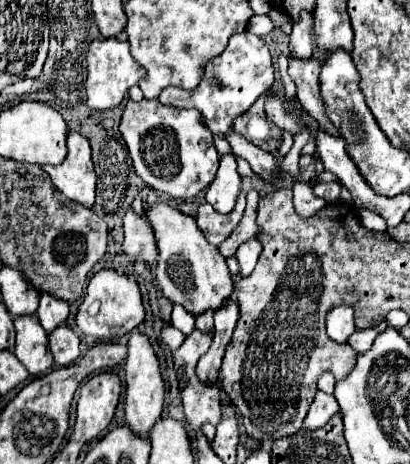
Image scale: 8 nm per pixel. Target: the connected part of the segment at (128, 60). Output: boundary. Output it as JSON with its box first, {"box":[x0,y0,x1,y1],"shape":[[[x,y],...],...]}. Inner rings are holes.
{"box":[86,37,144,111],"shape":[[[112,37],[112,39],[94,39],[88,47],[88,77],[86,77],[86,93],[88,93],[88,107],[106,111],[118,107],[124,97],[128,95],[130,87],[136,85],[144,75],[144,67],[130,55],[130,45],[126,39]]]}

